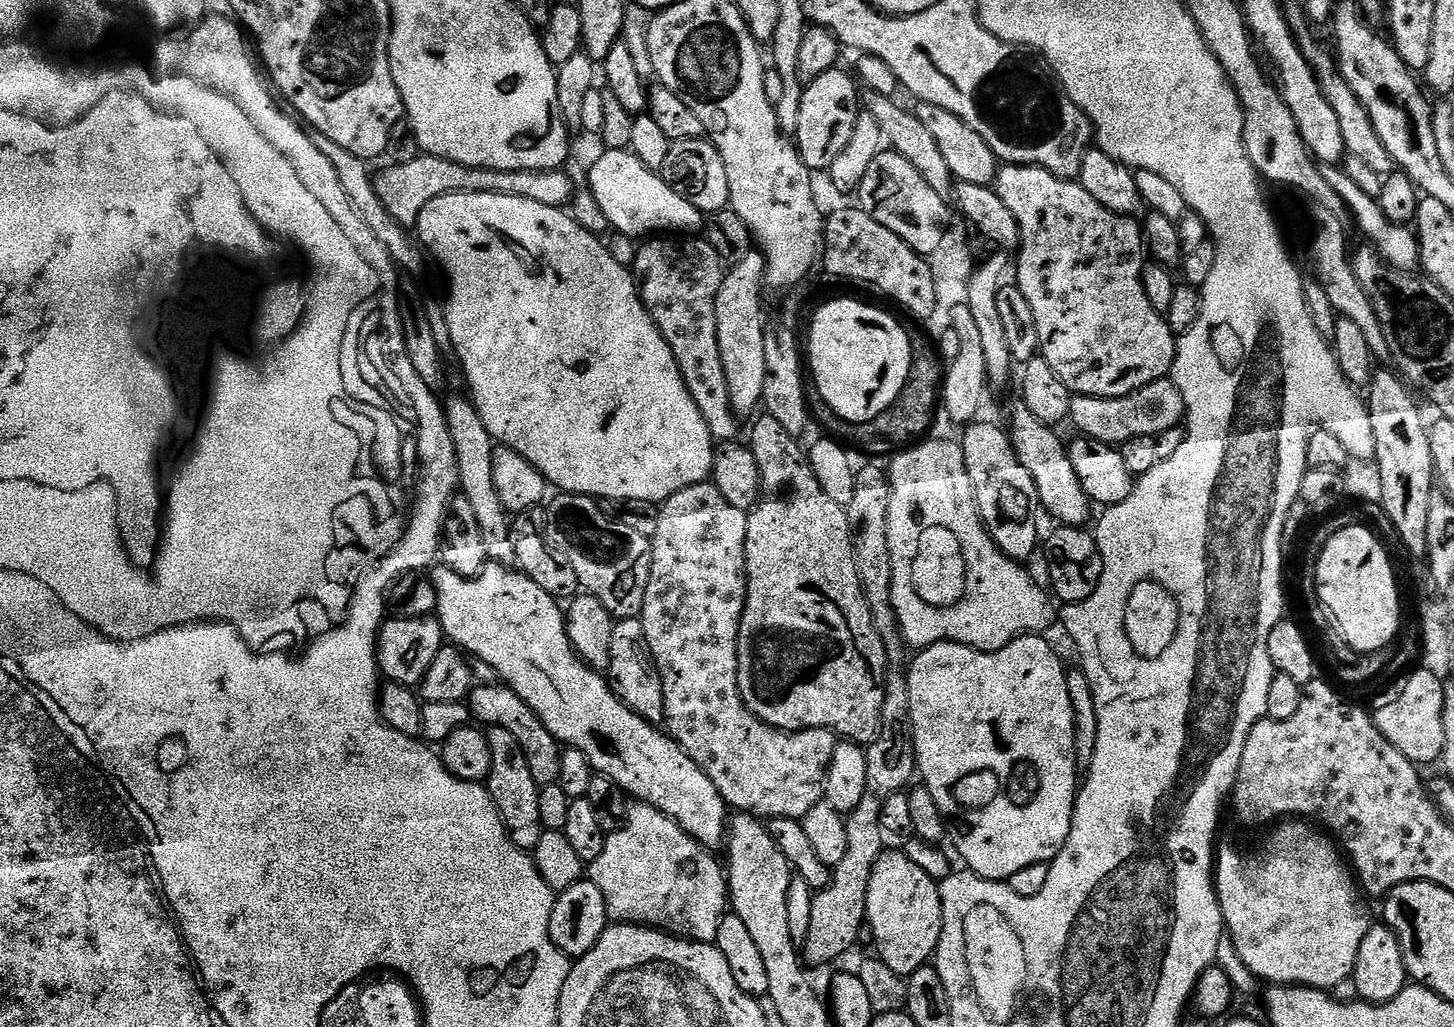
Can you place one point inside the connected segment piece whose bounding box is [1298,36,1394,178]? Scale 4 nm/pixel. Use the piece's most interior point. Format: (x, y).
(1360, 139)

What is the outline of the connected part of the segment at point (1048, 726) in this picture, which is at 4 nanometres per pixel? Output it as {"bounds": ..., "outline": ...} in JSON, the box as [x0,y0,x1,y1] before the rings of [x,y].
{"bounds":[907,638,1078,882],"outline":[[[1017,638],[1009,647],[997,652],[979,652],[964,644],[931,644],[915,653],[912,665],[907,665],[908,693],[910,694],[910,718],[912,719],[912,744],[916,748],[916,766],[923,787],[930,790],[938,810],[942,810],[950,825],[950,840],[956,843],[956,852],[965,860],[967,867],[983,880],[1007,882],[1018,870],[1026,866],[1048,864],[1066,846],[1066,838],[1072,829],[1072,815],[1076,809],[1078,769],[1076,743],[1074,742],[1074,710],[1070,707],[1070,694],[1066,691],[1068,672],[1058,657],[1052,656],[1040,638]]]}

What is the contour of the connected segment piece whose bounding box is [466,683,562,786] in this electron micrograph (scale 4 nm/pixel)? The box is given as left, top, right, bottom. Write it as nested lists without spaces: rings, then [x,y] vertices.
[[[477,683],[469,692],[466,703],[471,719],[480,726],[510,730],[510,734],[518,738],[518,746],[522,746],[526,754],[526,762],[530,766],[530,774],[534,774],[534,782],[541,786],[555,784],[560,769],[560,741],[554,734],[550,734],[550,730],[546,730],[538,714],[534,714],[534,710],[530,710],[530,706],[526,706],[526,702],[522,702],[522,698],[518,698],[512,688],[496,684]]]

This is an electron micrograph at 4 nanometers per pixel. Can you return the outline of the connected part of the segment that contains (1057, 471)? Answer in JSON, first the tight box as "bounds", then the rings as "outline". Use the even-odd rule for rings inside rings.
{"bounds":[1012,402,1094,528],"outline":[[[1022,402],[1017,403],[1017,408],[1012,412],[1012,448],[1018,454],[1022,466],[1030,474],[1030,478],[1036,487],[1036,499],[1039,507],[1044,508],[1056,519],[1057,525],[1066,528],[1084,528],[1087,525],[1088,515],[1094,511],[1088,496],[1082,490],[1082,484],[1078,482],[1078,476],[1074,474],[1074,466],[1068,457],[1068,449],[1065,441],[1056,437],[1057,429],[1042,423]]]}

